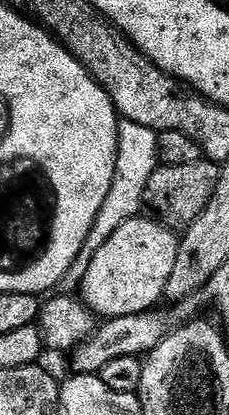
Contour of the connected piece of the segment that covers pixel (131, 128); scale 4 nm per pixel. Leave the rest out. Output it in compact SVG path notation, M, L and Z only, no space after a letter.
M122 121L118 127L118 158L116 159L116 175L112 179L112 191L108 191L108 199L104 199L104 207L100 207L100 215L96 215L96 223L84 243L84 251L76 255L72 267L60 279L57 292L64 297L73 297L79 292L84 283L84 275L88 275L88 266L92 263L96 251L112 239L112 231L116 227L124 227L128 219L139 216L143 212L146 200L144 191L148 187L148 179L160 168L158 160L158 134L148 127L140 127L140 123Z

